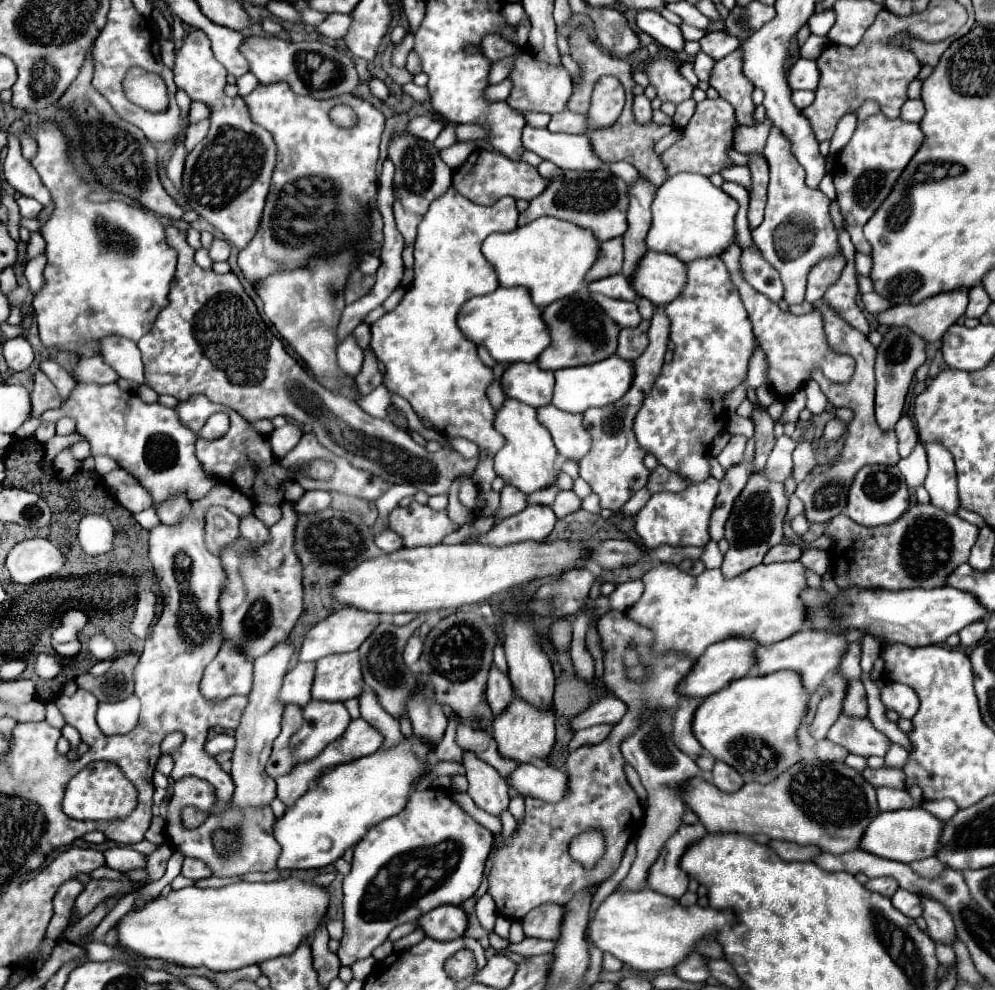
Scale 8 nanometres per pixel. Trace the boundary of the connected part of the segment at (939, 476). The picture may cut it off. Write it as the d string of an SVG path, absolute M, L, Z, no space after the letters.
M937 441L925 443L925 449L929 455L929 473L923 485L931 495L931 503L943 511L955 513L959 507L959 495L953 455Z

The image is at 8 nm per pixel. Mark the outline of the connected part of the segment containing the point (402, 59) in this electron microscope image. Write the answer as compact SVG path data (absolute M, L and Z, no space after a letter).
M409 31L402 43L395 45L392 53L392 64L398 68L405 68L407 58L414 45L414 33Z

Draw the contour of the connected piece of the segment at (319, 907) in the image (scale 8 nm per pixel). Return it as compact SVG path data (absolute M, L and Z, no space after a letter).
M295 877L277 879L271 883L231 883L221 889L197 889L187 887L181 891L171 891L165 897L157 897L139 911L129 911L119 923L119 939L131 951L177 963L183 967L207 967L211 971L237 971L247 965L259 965L267 959L281 955L291 955L307 937L313 937L315 931L323 925L329 911L329 891L305 883Z

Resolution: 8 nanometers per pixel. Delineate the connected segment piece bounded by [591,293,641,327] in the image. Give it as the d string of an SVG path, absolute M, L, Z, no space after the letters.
M591 293L591 299L603 307L603 311L619 323L619 327L637 327L641 323L641 315L637 311L637 303L633 301L619 301L599 293Z

